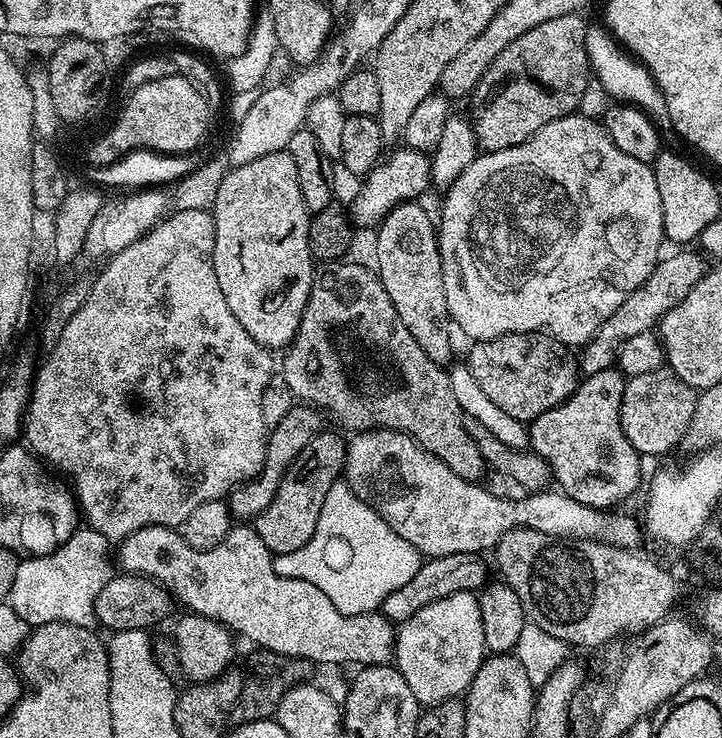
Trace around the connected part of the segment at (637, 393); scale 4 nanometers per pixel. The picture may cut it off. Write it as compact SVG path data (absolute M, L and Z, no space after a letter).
M667 366L650 370L650 374L627 377L620 407L622 434L626 434L630 446L634 446L641 457L666 455L683 441L690 418L694 418L697 395L697 389L686 386Z

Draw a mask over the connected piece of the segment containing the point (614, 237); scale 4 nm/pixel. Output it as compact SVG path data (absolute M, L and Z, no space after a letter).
M573 114L558 118L554 122L542 126L542 130L538 130L531 138L518 146L510 146L506 150L484 152L477 155L476 160L470 162L470 166L466 166L466 170L462 170L462 174L458 179L443 193L444 209L440 212L440 220L438 216L438 239L440 242L440 257L442 258L442 282L446 290L446 306L448 307L451 323L455 327L457 324L469 336L469 341L493 340L506 334L518 334L519 332L539 333L542 331L551 337L557 345L576 344L575 346L583 346L587 344L590 338L594 338L598 326L602 326L602 322L606 322L606 318L610 318L610 314L614 314L614 310L618 310L618 306L622 306L622 302L626 302L626 298L630 298L630 294L634 290L638 290L638 286L642 286L642 282L646 282L646 278L654 271L658 261L661 259L660 244L665 243L664 227L662 226L662 198L658 198L658 182L652 173L652 164L643 164L638 162L638 158L630 158L630 154L622 154L622 150L618 150L618 146L614 146L614 142L605 132L603 123L599 119L591 120L588 116L580 115Z

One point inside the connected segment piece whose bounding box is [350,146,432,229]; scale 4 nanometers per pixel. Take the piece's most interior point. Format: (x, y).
(404, 176)

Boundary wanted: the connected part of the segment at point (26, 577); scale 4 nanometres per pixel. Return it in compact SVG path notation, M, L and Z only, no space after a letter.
M87 526L77 527L74 535L58 550L45 556L30 556L17 563L14 586L10 590L7 603L11 604L14 614L18 614L18 618L22 618L30 626L62 622L92 628L96 624L94 602L98 594L102 594L102 586L106 586L106 582L114 575L114 569L108 565L108 548L110 541L102 534L98 534L98 530Z

